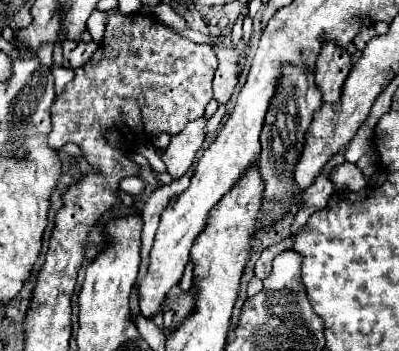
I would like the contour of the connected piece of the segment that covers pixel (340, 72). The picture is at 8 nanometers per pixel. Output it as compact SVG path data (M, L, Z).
M331 43L321 51L317 59L317 73L315 83L323 95L323 103L339 103L341 87L349 77L351 57L345 49L333 47Z

